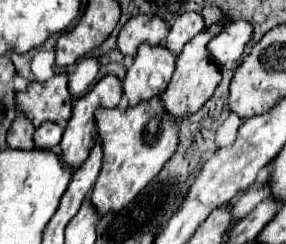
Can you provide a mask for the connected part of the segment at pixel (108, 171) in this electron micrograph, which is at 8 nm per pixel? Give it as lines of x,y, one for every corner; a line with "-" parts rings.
150,98
140,102
134,108
112,108
112,110
96,110
98,132
104,142
104,158
102,170
96,180
96,186
90,194
90,202
96,206
98,214
118,212
124,208
134,196
162,170
164,162
170,160
180,142
180,122
174,122
160,98

